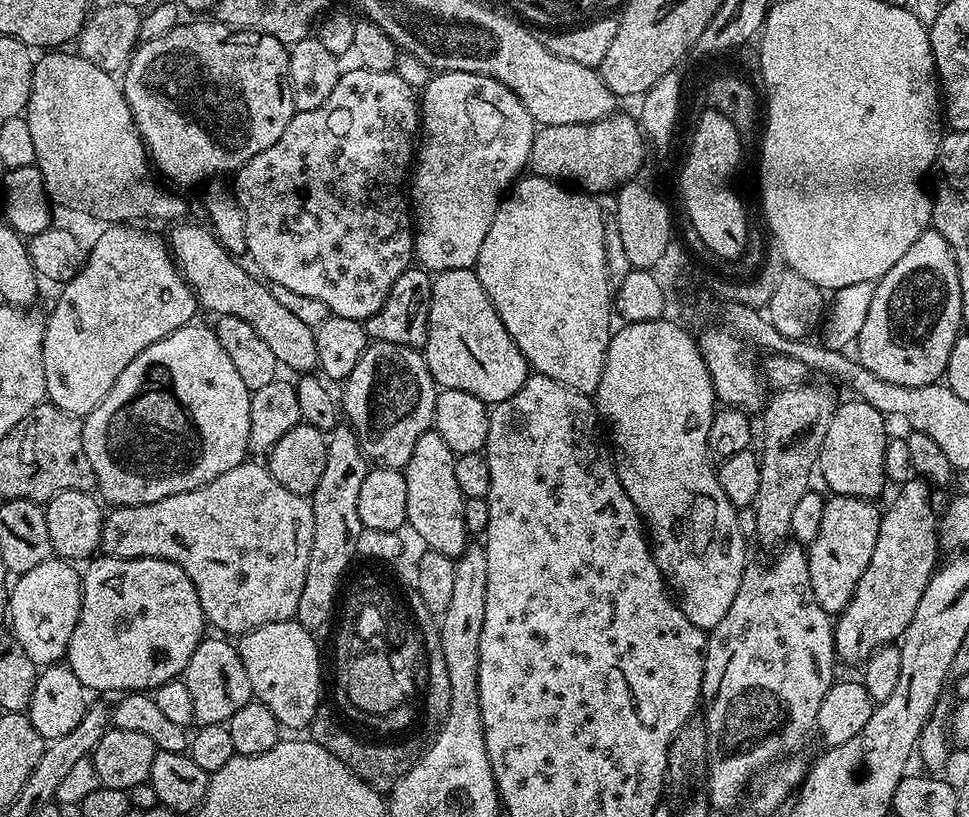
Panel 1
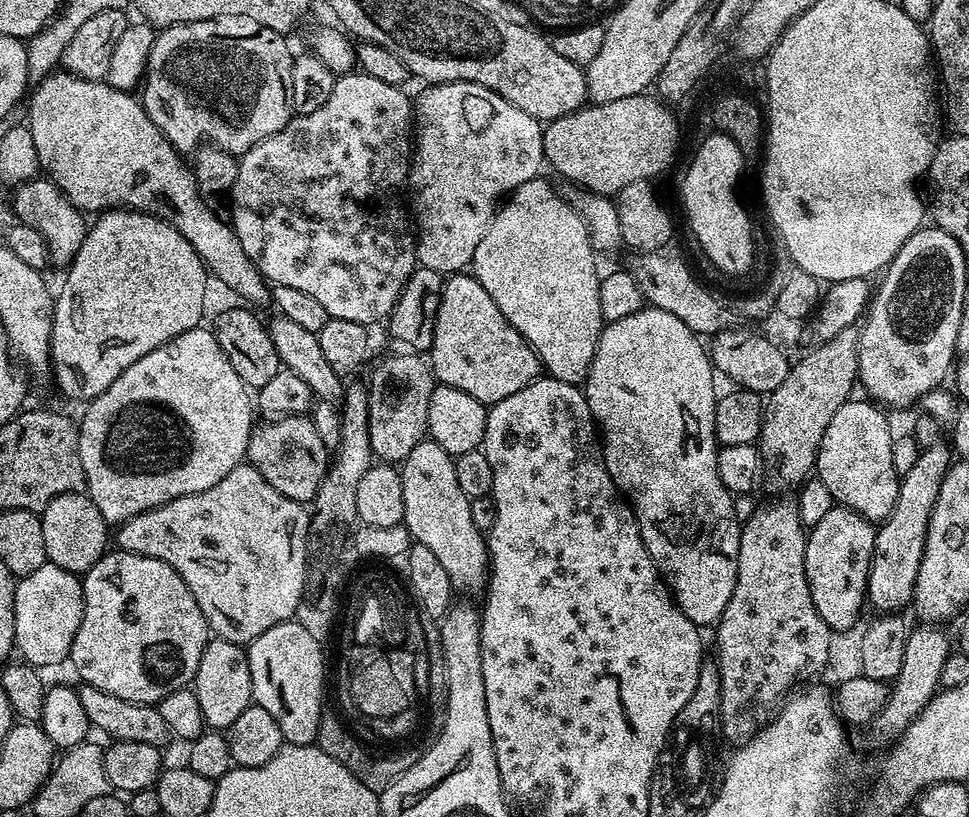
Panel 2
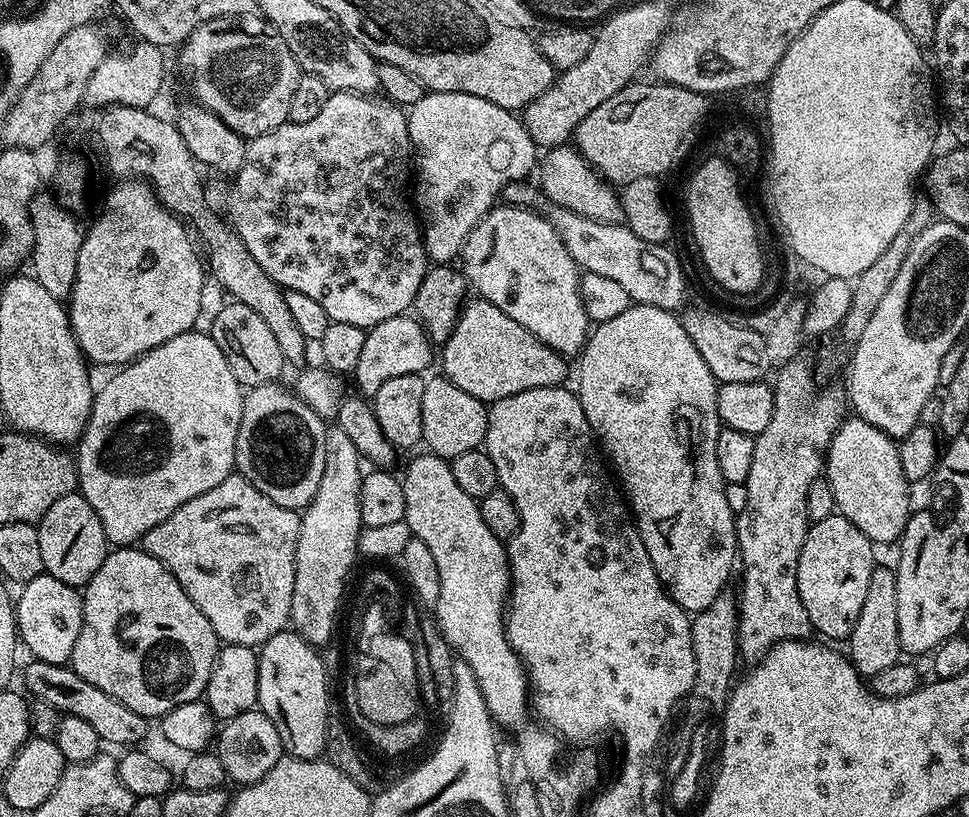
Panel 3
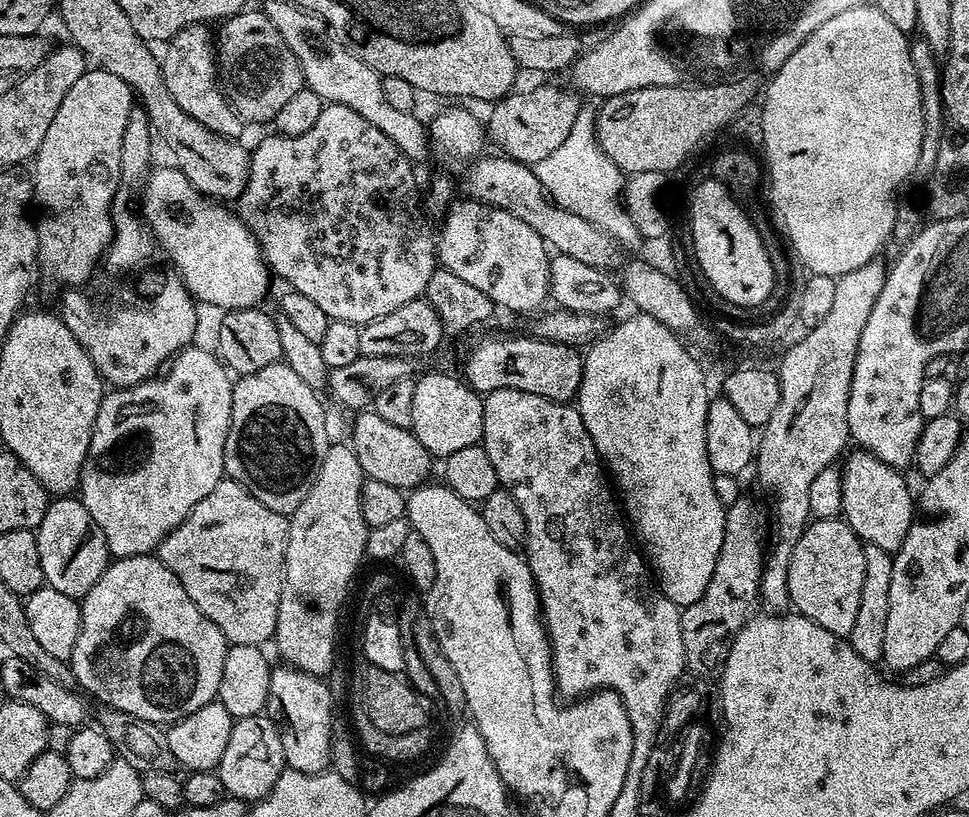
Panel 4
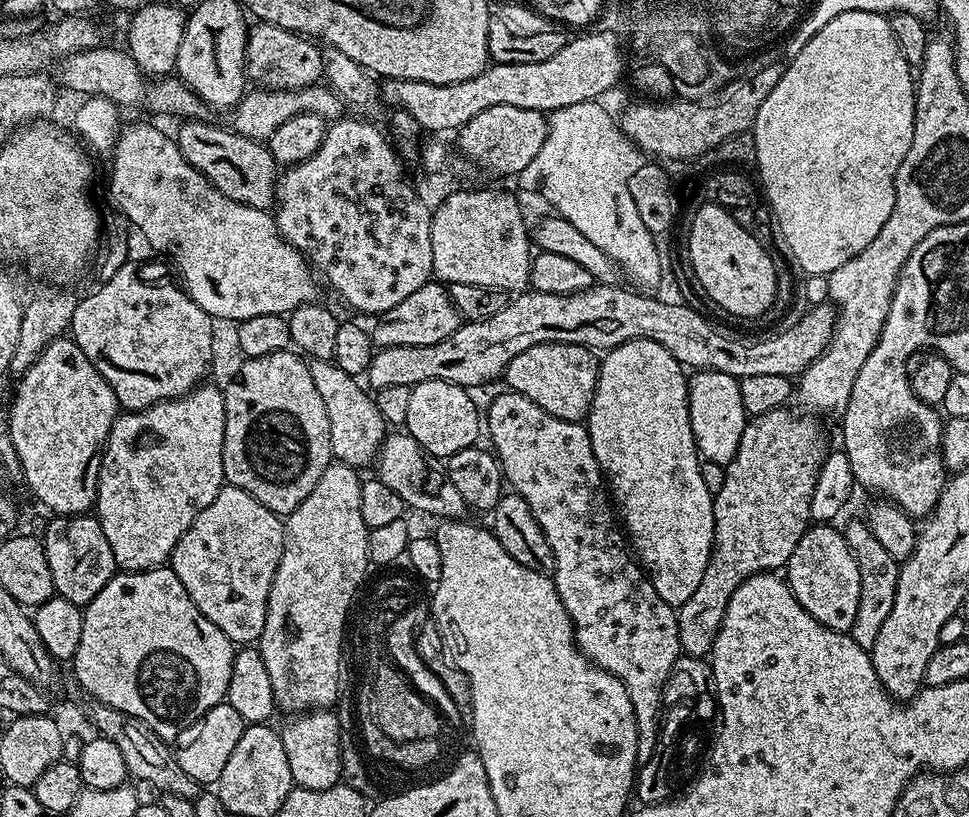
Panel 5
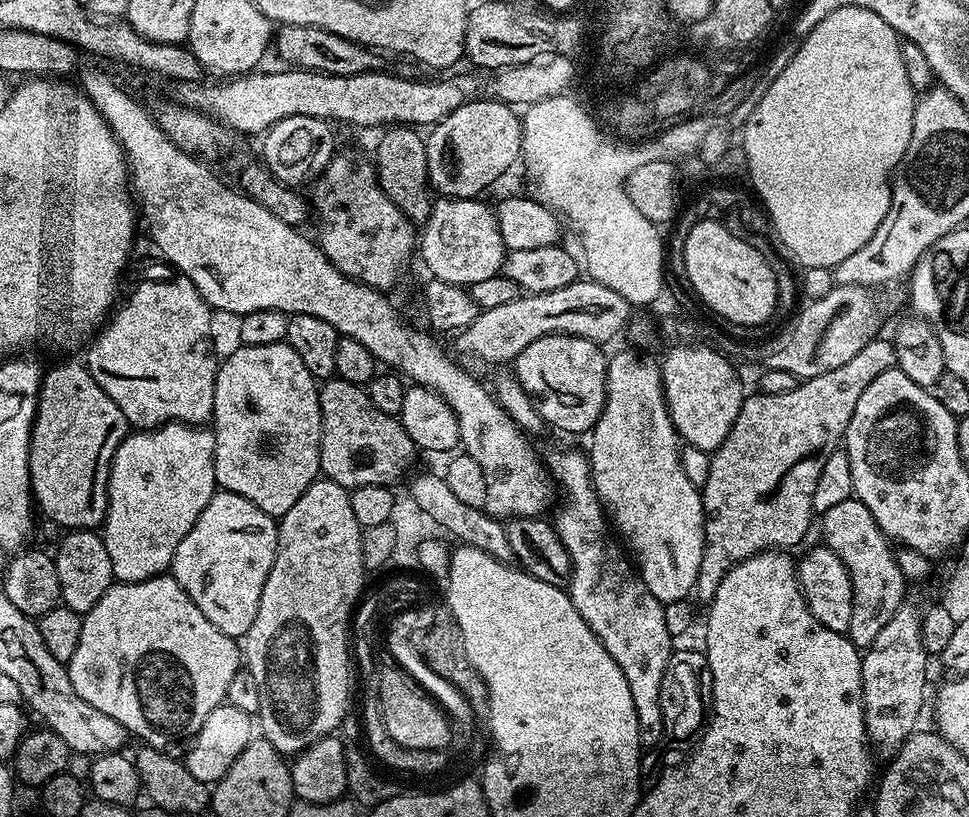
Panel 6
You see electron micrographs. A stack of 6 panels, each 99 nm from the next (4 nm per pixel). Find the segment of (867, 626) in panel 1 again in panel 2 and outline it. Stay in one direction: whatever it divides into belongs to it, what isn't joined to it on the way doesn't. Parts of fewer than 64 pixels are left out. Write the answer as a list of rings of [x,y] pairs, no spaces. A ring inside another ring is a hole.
[[[941,438],[934,442],[934,446],[923,449],[914,467],[901,475],[898,502],[894,502],[894,510],[890,510],[888,517],[876,528],[874,554],[870,562],[866,600],[871,607],[873,604],[877,608],[877,613],[896,614],[901,611],[899,608],[907,609],[911,605],[918,566],[926,546],[928,523],[936,508],[942,482],[953,463],[953,446],[947,439]]]

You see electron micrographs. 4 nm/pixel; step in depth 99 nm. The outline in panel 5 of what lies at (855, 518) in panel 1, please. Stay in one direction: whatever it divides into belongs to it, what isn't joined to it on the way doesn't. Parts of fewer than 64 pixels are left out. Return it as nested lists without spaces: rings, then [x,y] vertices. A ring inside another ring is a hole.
[[[828,522],[813,523],[802,534],[802,542],[794,546],[794,554],[790,554],[786,565],[786,579],[792,588],[794,598],[813,616],[822,626],[826,626],[835,632],[851,633],[854,626],[854,618],[858,614],[858,598],[860,597],[860,571],[858,562],[846,542],[843,531]]]

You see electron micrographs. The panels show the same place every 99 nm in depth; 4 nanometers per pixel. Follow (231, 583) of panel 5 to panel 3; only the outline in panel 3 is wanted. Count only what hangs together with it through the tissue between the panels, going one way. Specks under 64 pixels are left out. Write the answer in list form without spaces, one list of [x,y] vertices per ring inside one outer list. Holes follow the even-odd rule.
[[[233,474],[218,482],[214,490],[206,490],[206,494],[198,494],[198,498],[178,506],[166,522],[158,522],[154,530],[144,535],[142,547],[178,578],[190,602],[206,614],[206,622],[216,631],[217,641],[256,648],[285,631],[292,619],[290,602],[294,598],[300,518],[299,511],[270,502],[246,477]]]

